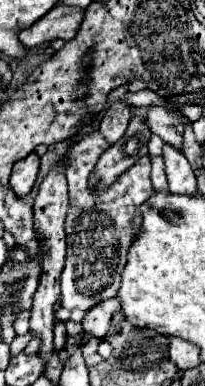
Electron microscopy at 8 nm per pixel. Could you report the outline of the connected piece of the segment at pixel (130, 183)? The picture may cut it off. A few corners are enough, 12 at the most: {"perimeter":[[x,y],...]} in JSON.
{"perimeter":[[93,131],[64,155],[66,309],[116,297],[154,193],[150,157],[106,191],[88,180],[111,144]]}

